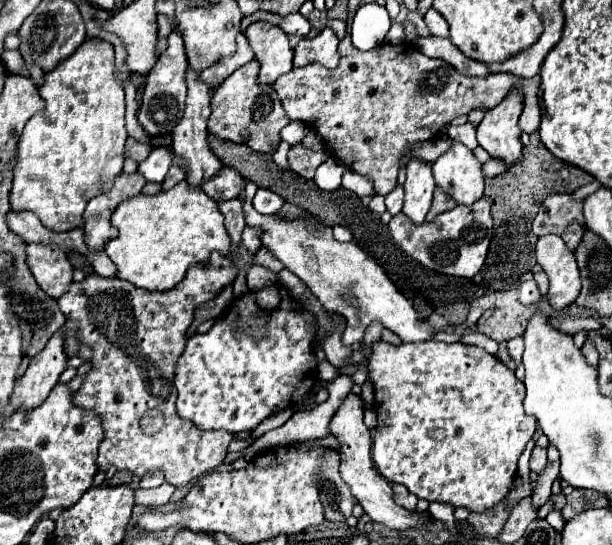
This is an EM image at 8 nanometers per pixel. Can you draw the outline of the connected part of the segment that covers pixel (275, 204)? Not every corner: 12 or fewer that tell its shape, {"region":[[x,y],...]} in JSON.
{"region":[[260,188],[254,208],[260,214],[276,214],[284,204],[278,194]]}

